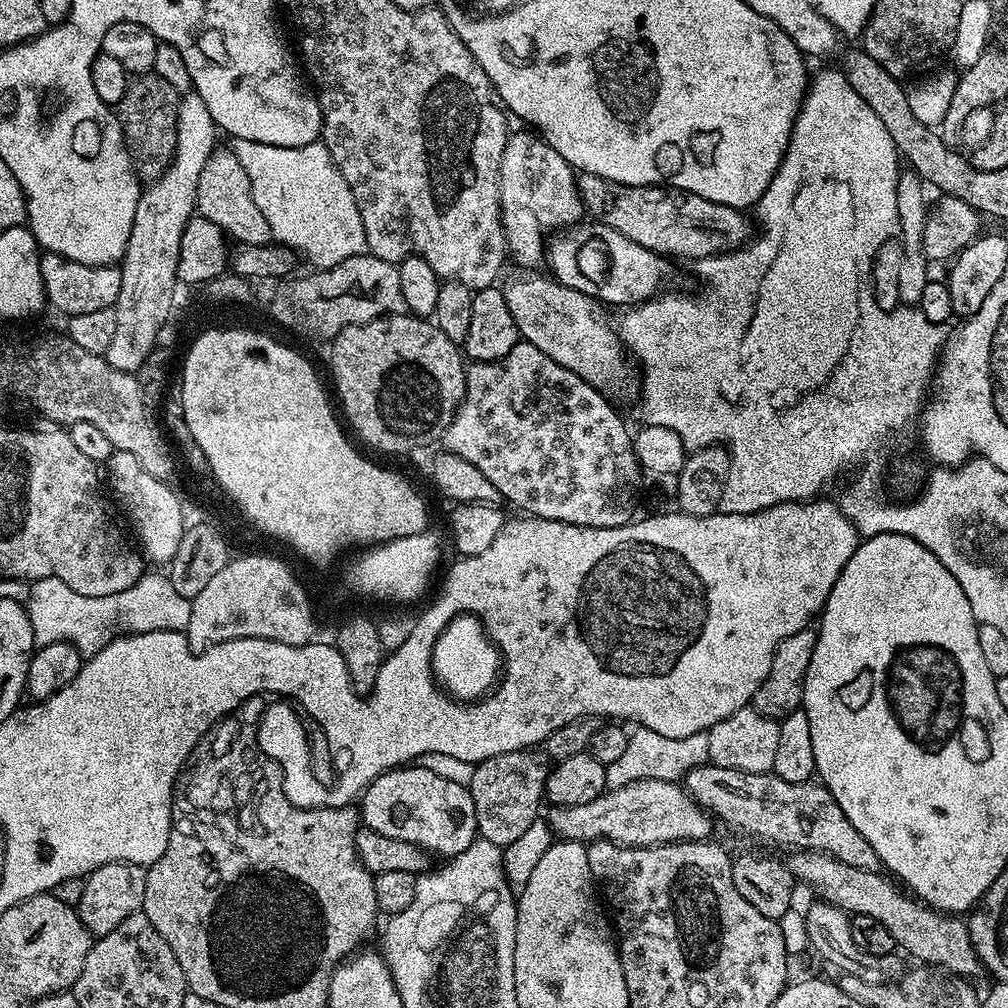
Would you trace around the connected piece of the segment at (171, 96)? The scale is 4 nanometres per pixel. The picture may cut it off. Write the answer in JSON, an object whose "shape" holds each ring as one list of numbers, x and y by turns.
{"shape":[[157,74,137,76,129,83,126,94,122,94,120,103,114,108,124,135,124,145,128,147,128,157,132,160,137,177,144,182,159,179,172,163,178,93,172,89,170,81]]}

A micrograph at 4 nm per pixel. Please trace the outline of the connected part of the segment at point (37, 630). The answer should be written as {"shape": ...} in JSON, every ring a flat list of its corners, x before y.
{"shape":[[145,574,130,590,90,598,78,594,58,578,42,578,31,585,26,599,26,613,37,645,72,644,81,657,98,654,118,636,137,632,184,632,190,622,192,602,182,598,168,581,167,575]]}

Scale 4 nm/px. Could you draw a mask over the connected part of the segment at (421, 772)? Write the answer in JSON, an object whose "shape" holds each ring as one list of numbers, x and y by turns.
{"shape":[[401,766,383,772,364,789,364,805,358,808,363,827,388,838,412,843,429,854,437,852,446,856,444,858,462,854,462,850,478,838,471,791,432,768,412,767,416,766]]}

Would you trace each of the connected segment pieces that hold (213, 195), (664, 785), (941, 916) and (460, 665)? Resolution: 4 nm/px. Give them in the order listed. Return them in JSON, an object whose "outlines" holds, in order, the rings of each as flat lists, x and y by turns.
{"outlines":[[[216,150,202,167,202,174,198,179,196,212,202,218,214,222,214,226,221,228,225,237,231,238,236,244,273,243,270,226,266,218,262,218,254,202,250,178,242,162,238,162,235,151]],[[675,780,634,781,605,791,604,795,594,798,594,802,578,806,557,804,549,807,547,812,546,823,559,839,581,842,612,840,616,844,625,844,627,848,652,848,655,844,675,844,682,840,708,840,714,825,713,817,688,793,683,783]],[[796,850,791,855,792,857,787,857,786,863,801,885,809,884,810,887,817,888,820,891,819,899,835,908,856,916,868,916,886,926,897,945,901,949,904,947,921,965,937,966,947,973,965,978,975,978,979,972,985,971,984,963,974,950,974,942,963,919,935,911,917,902,911,895,901,891,887,875,880,876,879,871,871,872,858,870,858,866,846,866,846,862,828,856,825,852]],[[477,615,456,616,442,630,436,648,432,652,432,675,435,683,440,683,447,694,442,695,442,702,454,704,474,704,476,708,489,705,507,681,510,665,510,653,505,652,500,639,492,634]]]}

